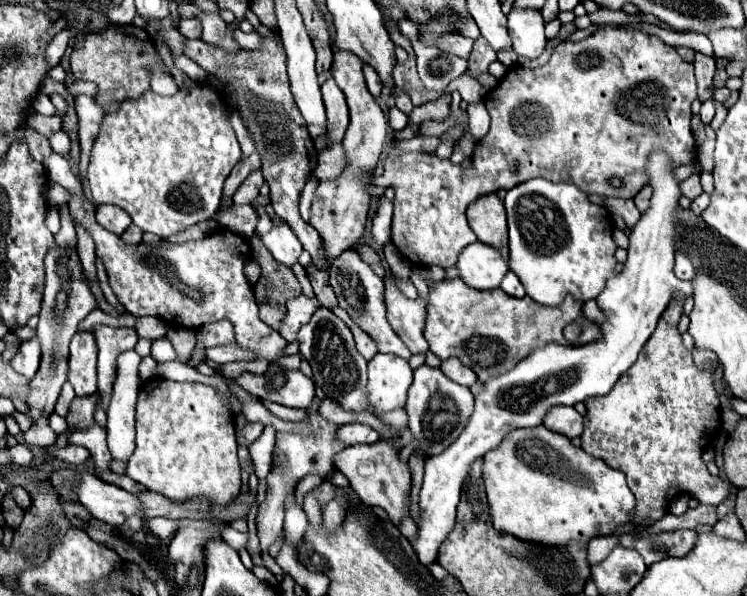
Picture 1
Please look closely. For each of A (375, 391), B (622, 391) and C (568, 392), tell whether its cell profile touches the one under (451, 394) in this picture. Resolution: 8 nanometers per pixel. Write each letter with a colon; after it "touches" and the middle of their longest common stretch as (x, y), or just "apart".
A: touches (408, 388)
B: apart
C: touches (461, 431)

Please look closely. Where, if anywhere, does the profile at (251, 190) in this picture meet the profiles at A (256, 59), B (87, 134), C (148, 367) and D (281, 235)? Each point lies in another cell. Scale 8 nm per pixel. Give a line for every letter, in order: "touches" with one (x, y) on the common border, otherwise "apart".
A: touches (262, 174)
B: apart
C: apart
D: apart

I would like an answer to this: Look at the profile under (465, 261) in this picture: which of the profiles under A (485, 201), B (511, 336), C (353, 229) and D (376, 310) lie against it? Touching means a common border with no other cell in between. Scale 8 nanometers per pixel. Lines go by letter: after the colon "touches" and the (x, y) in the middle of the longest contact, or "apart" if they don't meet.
A: touches (493, 247)
B: touches (476, 288)
C: apart
D: apart

